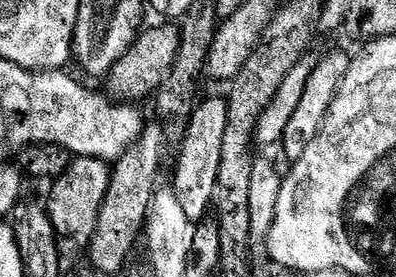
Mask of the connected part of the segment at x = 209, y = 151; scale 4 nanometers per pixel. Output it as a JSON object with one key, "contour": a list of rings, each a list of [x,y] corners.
{"contour":[[[224,97],[198,101],[192,107],[189,124],[180,139],[181,155],[177,158],[177,171],[173,174],[171,189],[179,200],[187,220],[194,224],[202,222],[210,213],[217,197],[217,181],[223,151],[223,134],[226,131],[228,104]]]}

